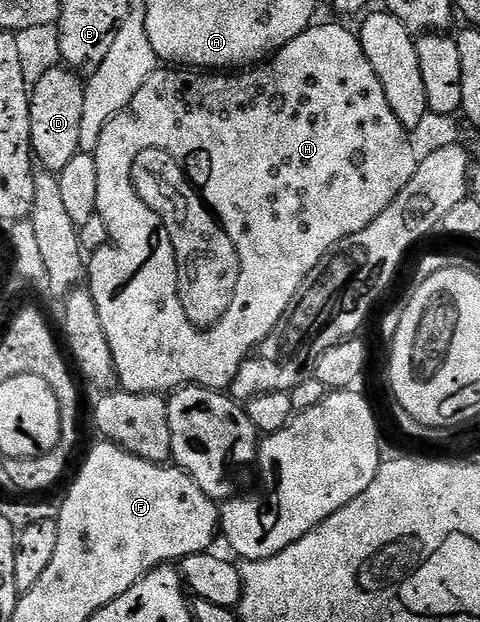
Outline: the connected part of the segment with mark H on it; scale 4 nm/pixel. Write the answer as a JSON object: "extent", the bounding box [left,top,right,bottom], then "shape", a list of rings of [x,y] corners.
{"extent":[89,24,417,395],"shape":[[[312,24],[311,28],[306,29],[301,35],[297,35],[297,39],[293,39],[270,59],[264,60],[238,75],[216,75],[211,71],[192,71],[187,67],[160,67],[149,75],[149,79],[145,79],[145,87],[141,87],[141,91],[137,91],[137,95],[133,95],[133,103],[129,103],[129,107],[125,107],[125,111],[117,114],[105,127],[105,131],[101,131],[101,143],[97,143],[93,156],[97,163],[97,216],[105,219],[107,243],[102,245],[96,253],[90,254],[89,281],[91,277],[91,282],[89,282],[89,288],[93,295],[93,303],[97,303],[97,315],[101,315],[101,327],[105,327],[105,339],[109,339],[109,351],[113,351],[115,376],[122,388],[134,393],[161,393],[164,395],[181,389],[184,385],[203,385],[206,389],[226,390],[243,360],[253,352],[255,346],[263,341],[265,335],[269,335],[269,331],[273,331],[273,327],[281,319],[281,315],[285,315],[285,311],[291,305],[291,300],[297,295],[297,291],[303,280],[309,275],[309,271],[313,271],[313,267],[317,267],[320,259],[337,242],[367,227],[381,211],[385,211],[385,207],[389,207],[389,203],[403,190],[405,183],[409,183],[409,179],[413,179],[417,156],[415,157],[415,149],[411,146],[412,134],[403,126],[401,119],[397,119],[397,115],[393,115],[393,107],[389,107],[389,99],[385,99],[385,87],[381,87],[381,79],[377,79],[377,71],[373,71],[369,59],[365,59],[365,51],[359,42],[358,32],[351,30],[350,33],[343,25],[319,24]]]}

